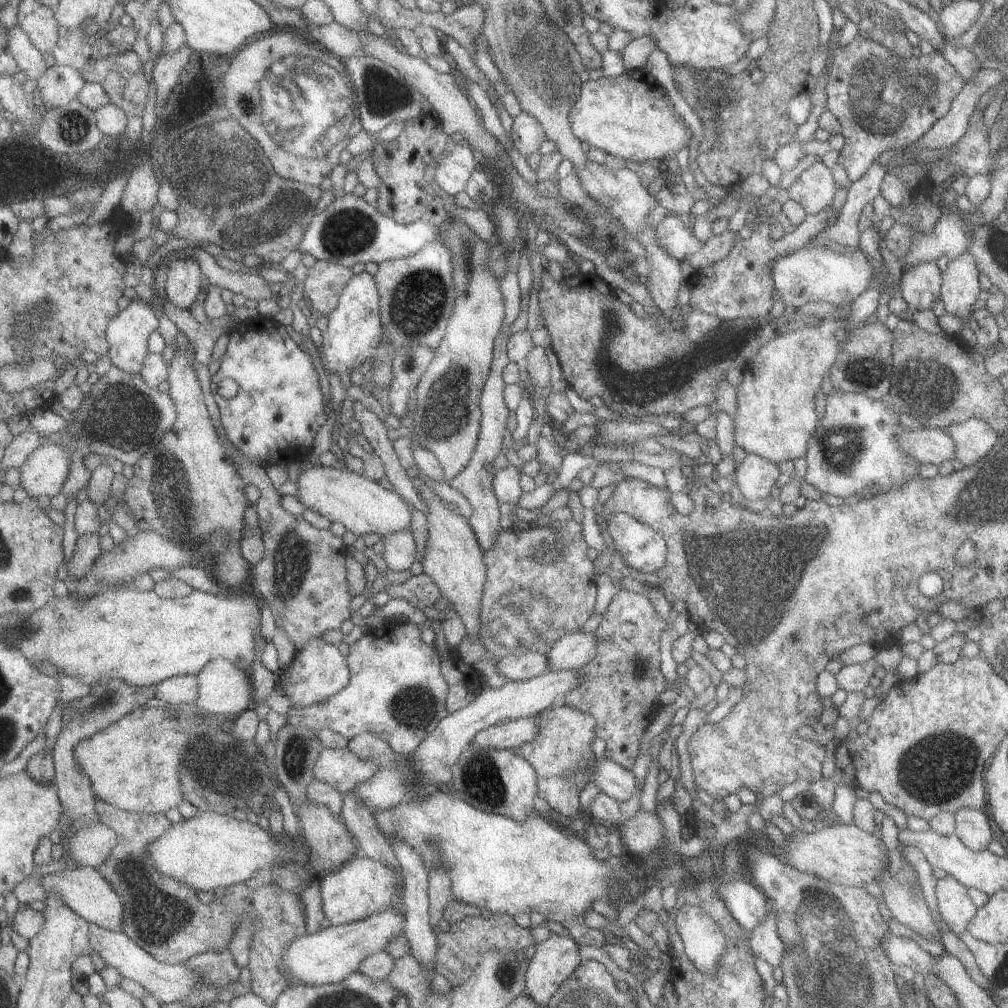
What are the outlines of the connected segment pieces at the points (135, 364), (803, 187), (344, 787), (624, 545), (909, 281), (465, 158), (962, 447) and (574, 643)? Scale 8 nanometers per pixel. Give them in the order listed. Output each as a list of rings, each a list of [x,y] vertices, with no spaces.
[[[136,298],[110,324],[108,329],[111,344],[110,356],[114,366],[131,373],[142,373],[150,352],[150,336],[159,330],[161,325],[160,308],[156,301],[147,302]]]
[[[822,160],[804,169],[787,188],[789,198],[800,204],[807,215],[815,215],[827,209],[837,189],[833,172],[822,163]]]
[[[348,747],[345,749],[322,749],[315,764],[316,779],[336,785],[344,794],[368,782],[381,771],[378,761],[358,756]]]
[[[609,514],[604,533],[614,550],[622,555],[624,564],[635,571],[655,573],[664,566],[667,546],[662,534],[629,514]]]
[[[936,261],[920,263],[903,272],[899,280],[898,295],[904,298],[906,304],[908,304],[908,310],[912,312],[932,309],[939,301],[941,282],[942,275],[936,265]]]
[[[458,145],[438,165],[436,181],[442,191],[453,195],[466,192],[471,178],[481,166],[480,157],[472,146]]]
[[[966,419],[947,426],[944,431],[956,443],[955,458],[965,466],[982,460],[1001,437],[1001,432],[982,419]]]
[[[580,630],[559,638],[545,654],[548,659],[546,671],[581,669],[597,653],[597,638]]]

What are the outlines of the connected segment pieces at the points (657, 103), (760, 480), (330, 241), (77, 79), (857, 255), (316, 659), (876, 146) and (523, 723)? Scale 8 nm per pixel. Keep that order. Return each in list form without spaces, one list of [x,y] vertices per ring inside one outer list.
[[[625,72],[617,77],[589,79],[581,84],[579,96],[571,106],[569,121],[571,131],[585,145],[600,148],[608,155],[614,155],[627,161],[641,163],[644,161],[669,159],[675,157],[681,148],[688,146],[692,133],[674,109],[670,99],[664,95],[665,90],[648,72]]]
[[[747,454],[733,472],[740,495],[748,500],[767,500],[777,484],[779,470],[776,463],[764,457]]]
[[[348,193],[336,198],[325,211],[315,216],[299,250],[302,254],[308,252],[314,255],[318,260],[354,268],[358,262],[381,264],[392,259],[413,257],[436,238],[440,238],[440,226],[426,219],[409,225],[400,224],[382,211],[378,204],[369,204],[363,197]]]
[[[70,65],[50,66],[48,72],[38,81],[44,110],[68,106],[87,86],[87,80],[80,70]]]
[[[804,246],[791,255],[778,257],[771,266],[771,275],[781,300],[790,310],[799,309],[812,301],[826,301],[837,307],[851,306],[855,298],[876,280],[869,256],[858,247],[841,254],[824,247]]]
[[[322,637],[313,638],[306,648],[297,652],[296,659],[286,670],[279,672],[280,682],[286,684],[286,696],[290,698],[291,708],[311,707],[323,703],[351,683],[351,665],[338,645],[328,644]]]
[[[857,34],[844,48],[836,48],[828,66],[826,84],[828,109],[841,124],[844,146],[839,150],[838,164],[844,167],[851,181],[859,179],[874,164],[882,152],[903,150],[918,140],[935,122],[949,110],[956,95],[964,88],[965,78],[940,51],[903,59],[884,45]]]
[[[539,716],[503,721],[480,731],[473,745],[483,749],[512,749],[532,740],[539,729]]]

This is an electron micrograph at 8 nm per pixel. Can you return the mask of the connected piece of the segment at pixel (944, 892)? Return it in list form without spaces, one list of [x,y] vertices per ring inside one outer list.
[[[947,874],[938,879],[935,895],[941,919],[954,934],[960,936],[978,910],[968,895],[968,887]]]

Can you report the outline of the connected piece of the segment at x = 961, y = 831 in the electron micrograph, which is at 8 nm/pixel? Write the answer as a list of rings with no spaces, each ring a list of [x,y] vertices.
[[[961,808],[954,814],[955,829],[953,833],[966,848],[973,851],[986,851],[992,842],[993,833],[988,823],[988,817],[980,809]]]

